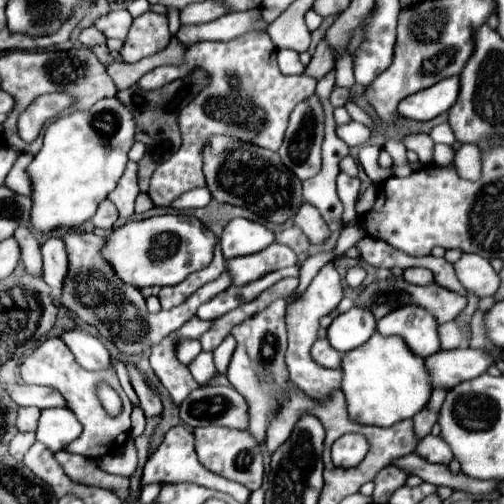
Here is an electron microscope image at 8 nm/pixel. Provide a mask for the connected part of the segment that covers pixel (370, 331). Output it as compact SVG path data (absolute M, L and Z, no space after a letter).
M352 307L350 311L338 315L328 327L328 341L340 353L352 351L364 345L376 331L376 321L368 309Z

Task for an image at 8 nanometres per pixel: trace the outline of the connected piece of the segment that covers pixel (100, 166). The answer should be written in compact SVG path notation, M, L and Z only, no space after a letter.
M116 97L98 101L90 111L74 111L50 123L44 133L44 145L28 167L28 175L32 181L30 199L34 201L34 207L30 211L30 227L38 233L50 233L54 229L80 229L82 223L90 221L100 201L108 197L108 193L116 187L118 179L124 173L124 167L128 163L128 149L134 143L134 127L136 123L130 111Z

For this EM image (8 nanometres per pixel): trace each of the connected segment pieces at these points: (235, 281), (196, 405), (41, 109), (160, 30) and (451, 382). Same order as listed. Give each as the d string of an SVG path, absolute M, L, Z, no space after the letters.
M272 243L270 247L266 247L254 255L228 259L226 265L232 275L232 285L244 285L244 283L264 277L270 271L296 265L296 253L286 245Z
M202 385L194 389L180 405L180 419L190 427L222 425L232 429L246 429L246 399L236 393L232 385Z
M48 93L38 97L18 119L18 133L26 143L32 143L42 131L44 123L58 117L64 109L74 105L70 93Z
M148 11L134 19L128 37L138 37L138 61L168 47L168 17Z
M460 347L454 351L438 351L426 359L430 385L434 389L452 389L454 385L474 379L494 363L494 357L486 351L472 347Z

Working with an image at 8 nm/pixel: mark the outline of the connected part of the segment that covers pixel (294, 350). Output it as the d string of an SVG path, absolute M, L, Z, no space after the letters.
M326 263L318 275L312 279L312 283L308 285L304 297L300 299L298 305L290 307L286 311L286 323L288 323L288 351L286 351L286 365L288 365L288 371L290 371L290 379L310 397L316 397L316 399L322 399L326 397L332 389L338 389L340 387L340 379L342 379L342 373L340 369L324 369L320 365L316 365L310 357L310 347L312 343L316 341L318 337L318 321L320 317L328 315L330 311L336 309L336 305L340 303L342 299L342 285L340 285L340 275L338 271L334 269L334 263Z

